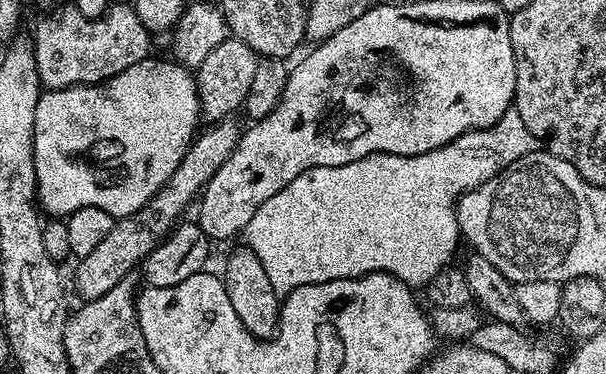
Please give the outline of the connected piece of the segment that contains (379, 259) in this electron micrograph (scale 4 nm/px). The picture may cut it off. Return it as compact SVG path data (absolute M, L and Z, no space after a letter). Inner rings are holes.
M509 112L503 114L499 120L497 120L492 126L486 130L471 130L466 132L462 136L455 138L450 144L446 144L442 148L437 150L431 150L425 154L419 154L418 156L398 156L397 154L371 154L366 156L362 160L354 160L350 164L342 164L341 166L319 166L318 168L310 168L306 172L302 172L302 176L298 176L298 180L290 180L290 184L286 184L286 188L282 188L282 192L278 192L278 196L270 196L270 200L266 200L266 204L262 204L262 208L258 208L258 212L254 212L254 220L250 220L246 231L246 244L251 248L258 256L258 260L262 260L262 268L266 268L266 276L270 276L270 284L274 284L276 293L283 296L288 294L294 288L302 288L306 284L318 284L319 282L329 282L330 280L342 280L343 278L362 278L366 274L389 274L394 276L398 280L402 280L408 286L413 288L427 287L429 282L433 282L435 278L440 277L442 271L449 269L453 265L452 257L456 254L456 245L462 242L462 235L460 232L460 224L456 219L456 204L460 201L460 197L463 194L468 193L469 190L475 190L477 186L481 186L483 182L489 182L495 174L499 174L509 166L511 162L516 162L520 159L522 154L534 154L538 149L538 143L533 134L531 134L526 128L526 124L520 122L520 115L515 112Z

